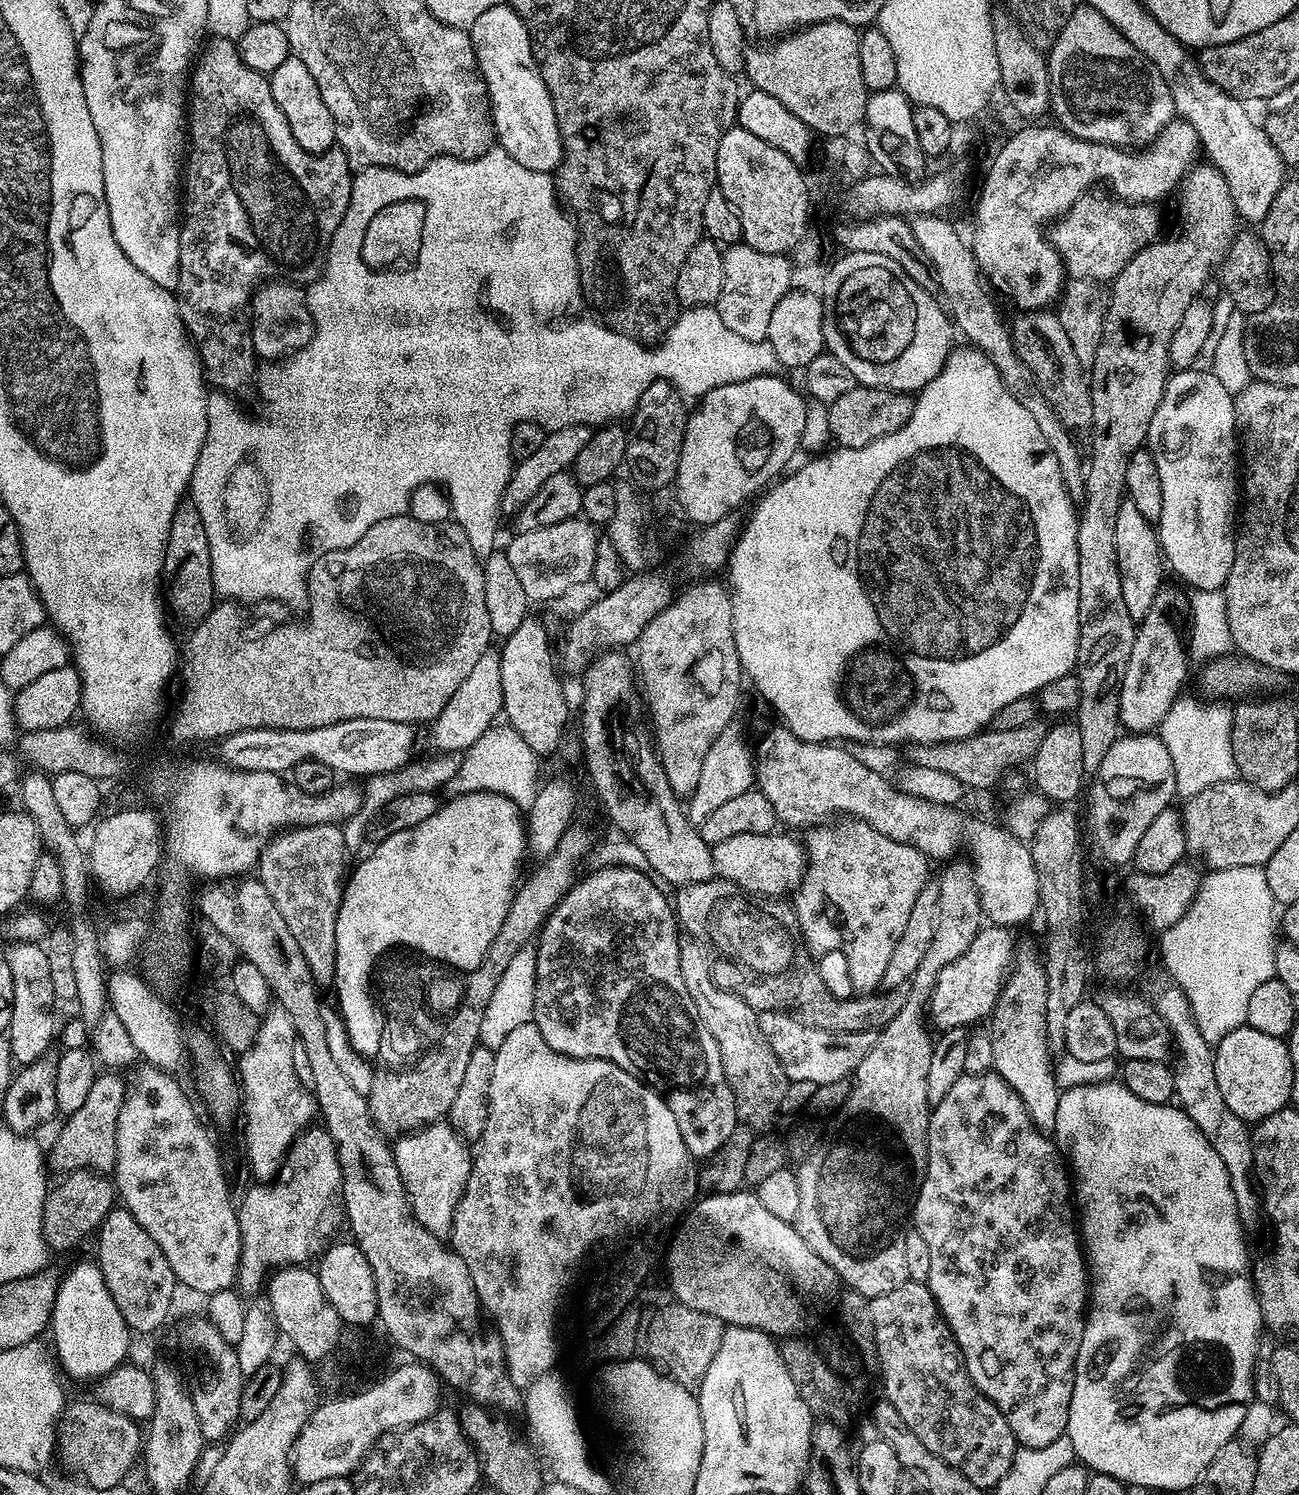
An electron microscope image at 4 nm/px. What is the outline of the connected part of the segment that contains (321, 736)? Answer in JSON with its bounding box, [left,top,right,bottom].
[217,718,415,778]

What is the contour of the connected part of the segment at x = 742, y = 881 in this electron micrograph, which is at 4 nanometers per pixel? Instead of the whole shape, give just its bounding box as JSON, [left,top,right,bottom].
[712,834,809,898]

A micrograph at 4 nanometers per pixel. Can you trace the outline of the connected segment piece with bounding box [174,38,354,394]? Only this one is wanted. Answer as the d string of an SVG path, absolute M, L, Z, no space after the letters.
M212 38L207 44L190 76L190 111L186 116L190 147L182 172L180 277L174 292L188 338L196 345L204 366L207 383L213 389L234 394L251 378L253 381L258 370L251 331L245 317L243 320L238 312L249 305L258 285L277 277L280 264L295 268L291 279L298 284L314 282L323 275L322 257L350 206L354 170L339 146L317 154L302 150L294 142L290 122L286 122L286 114L274 102L269 77L246 66L233 41Z

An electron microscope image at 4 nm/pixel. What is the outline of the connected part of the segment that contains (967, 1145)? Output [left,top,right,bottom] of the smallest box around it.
[914,1071,1090,1450]

